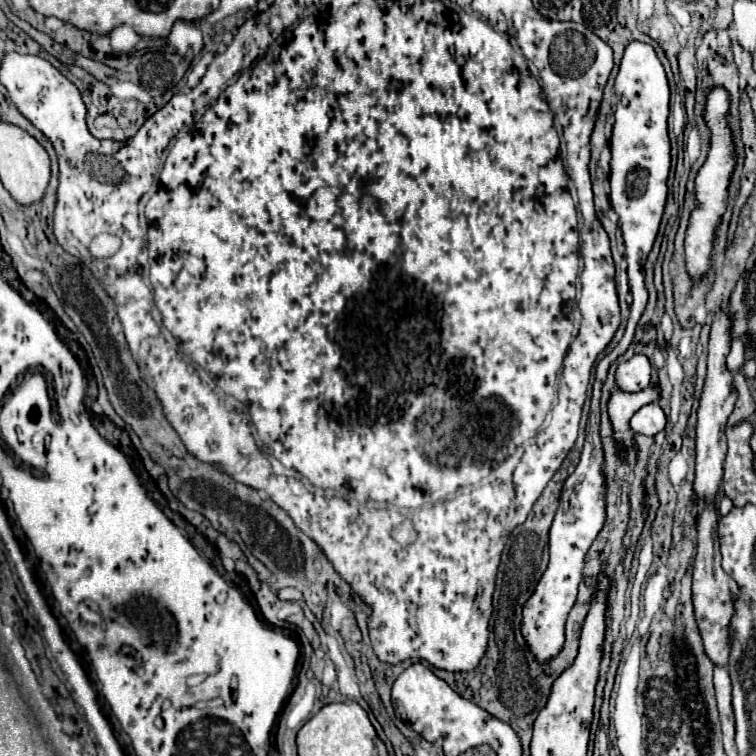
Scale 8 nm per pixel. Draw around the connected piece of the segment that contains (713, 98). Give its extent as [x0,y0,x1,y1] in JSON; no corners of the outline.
[686,88,734,280]

